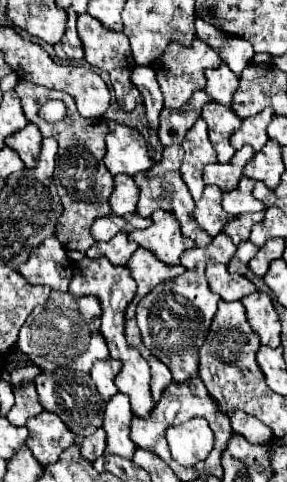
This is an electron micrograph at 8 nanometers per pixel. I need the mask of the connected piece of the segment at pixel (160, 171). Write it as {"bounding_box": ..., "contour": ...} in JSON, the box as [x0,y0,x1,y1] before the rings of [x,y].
{"bounding_box":[137,145,211,247],"contour":[[[171,145],[171,147],[165,147],[165,157],[161,161],[161,165],[153,165],[153,169],[145,171],[145,173],[139,173],[137,177],[137,185],[141,189],[141,195],[139,195],[139,203],[137,203],[137,213],[141,213],[143,217],[151,217],[153,211],[157,209],[165,209],[173,215],[177,215],[179,223],[181,223],[181,231],[183,231],[183,237],[189,237],[195,241],[197,247],[207,247],[211,243],[211,235],[205,233],[193,219],[193,209],[195,209],[195,201],[187,189],[187,185],[183,183],[181,175],[179,175],[179,167],[183,163],[183,149],[181,145]]]}

